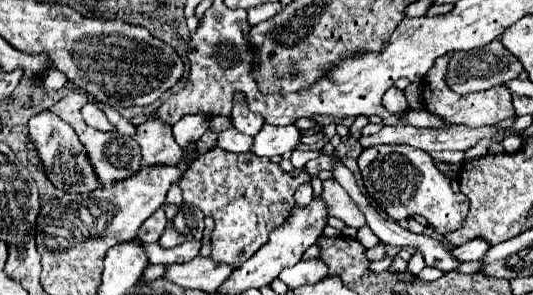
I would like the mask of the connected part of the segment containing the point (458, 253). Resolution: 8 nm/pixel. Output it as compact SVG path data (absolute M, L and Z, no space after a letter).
M477 238L477 240L465 242L463 246L451 248L451 256L459 262L471 262L471 260L481 260L487 250L489 250L489 244L481 242L481 238Z

